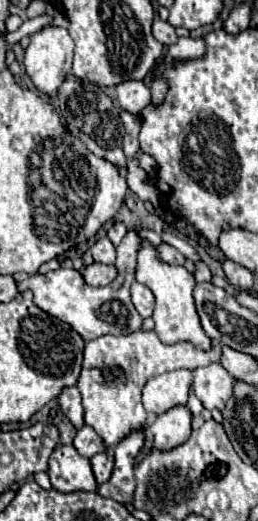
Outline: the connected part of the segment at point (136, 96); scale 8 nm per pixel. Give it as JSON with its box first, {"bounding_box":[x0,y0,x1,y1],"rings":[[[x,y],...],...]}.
{"bounding_box":[115,80,151,116],"rings":[[[133,80],[121,82],[115,90],[117,90],[117,102],[121,110],[127,110],[135,116],[139,116],[143,108],[151,104],[151,92],[143,82],[133,82]]]}

